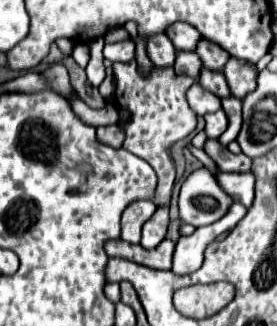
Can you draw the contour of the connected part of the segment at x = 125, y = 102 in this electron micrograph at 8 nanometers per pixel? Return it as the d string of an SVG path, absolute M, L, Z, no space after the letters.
M114 62L114 80L116 80L116 104L118 110L130 112L126 122L120 122L126 138L122 148L146 160L158 174L158 186L152 196L152 202L162 208L170 206L170 194L176 180L176 162L172 158L172 146L184 140L196 128L196 114L190 110L184 94L194 84L192 78L178 76L174 70L156 68L148 78L138 72L136 62Z

